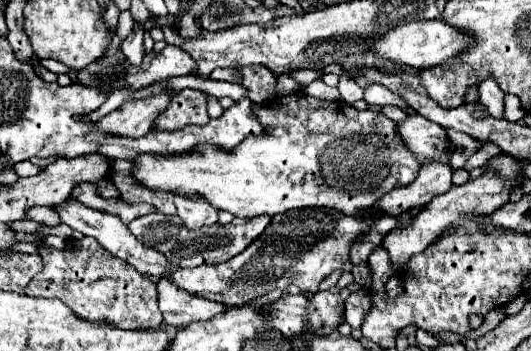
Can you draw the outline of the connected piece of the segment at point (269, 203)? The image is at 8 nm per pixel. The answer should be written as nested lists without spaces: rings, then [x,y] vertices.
[[[297,91],[275,97],[267,105],[253,105],[253,113],[263,127],[261,137],[247,137],[233,151],[201,145],[193,149],[193,153],[185,155],[145,153],[133,163],[133,179],[139,185],[155,191],[171,191],[187,197],[199,195],[215,209],[229,211],[235,217],[257,217],[265,213],[277,215],[303,207],[329,207],[345,215],[357,215],[391,189],[409,185],[421,167],[409,149],[401,145],[401,137],[397,137],[395,131],[395,121],[385,117],[381,111],[359,111],[345,101],[321,101]]]

